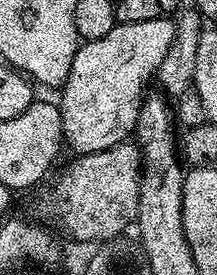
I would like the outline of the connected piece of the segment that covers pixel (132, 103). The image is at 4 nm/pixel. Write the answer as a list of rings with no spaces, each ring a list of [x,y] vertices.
[[[161,16],[154,20],[142,20],[138,24],[122,24],[117,22],[102,40],[90,40],[77,45],[74,64],[70,64],[70,76],[66,76],[59,91],[58,105],[62,116],[65,143],[76,149],[77,155],[102,152],[125,141],[135,131],[140,110],[144,107],[146,91],[144,82],[153,81],[159,71],[162,58],[174,44],[175,21],[171,17]]]

